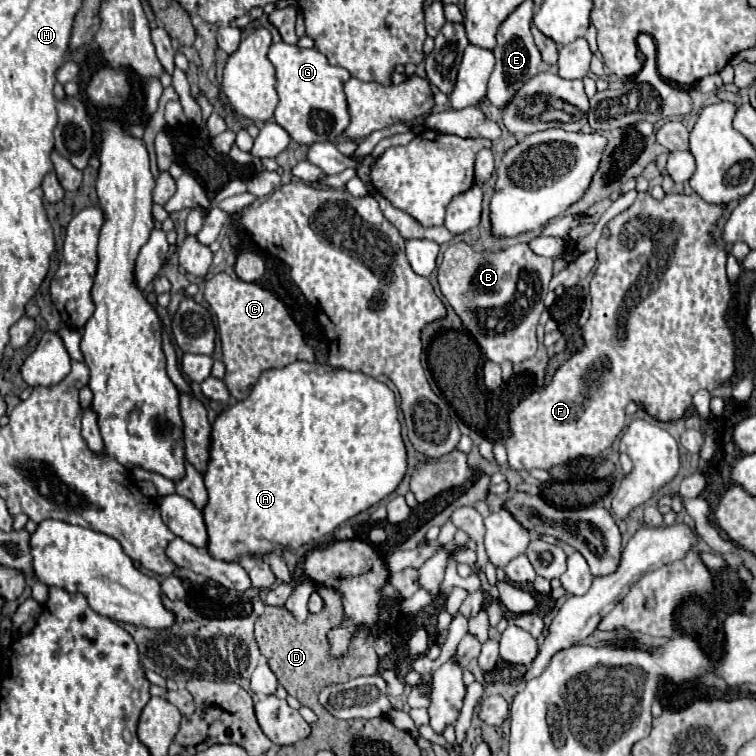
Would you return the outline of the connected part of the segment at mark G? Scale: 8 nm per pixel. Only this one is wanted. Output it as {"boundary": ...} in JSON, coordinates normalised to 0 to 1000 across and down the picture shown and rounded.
{"boundary":[[[362,57],[357,62],[354,78],[365,89],[365,123],[370,131],[362,149],[365,163],[376,168],[392,189],[442,189],[463,165],[460,136],[452,120],[452,112],[463,104],[463,97],[452,89],[437,86],[421,65],[397,65],[394,60],[381,57]]]}

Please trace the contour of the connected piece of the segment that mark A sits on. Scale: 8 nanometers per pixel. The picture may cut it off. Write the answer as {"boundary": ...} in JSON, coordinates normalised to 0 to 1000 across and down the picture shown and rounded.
{"boundary":[[[392,478],[373,488],[349,491],[325,528],[296,541],[280,562],[278,604],[280,607],[270,626],[270,639],[272,639],[278,660],[267,679],[270,679],[272,697],[275,697],[275,731],[280,737],[296,739],[296,742],[312,742],[317,737],[333,737],[339,731],[357,731],[365,724],[394,726],[410,716],[421,716],[423,710],[439,705],[458,687],[463,687],[463,684],[474,681],[476,676],[484,676],[487,671],[511,660],[529,642],[529,636],[537,628],[537,618],[540,618],[537,589],[529,575],[529,557],[526,557],[526,538],[524,538],[521,517],[511,507],[505,507],[484,493],[439,488],[431,480],[423,483],[423,480],[407,480],[407,478]]]}

